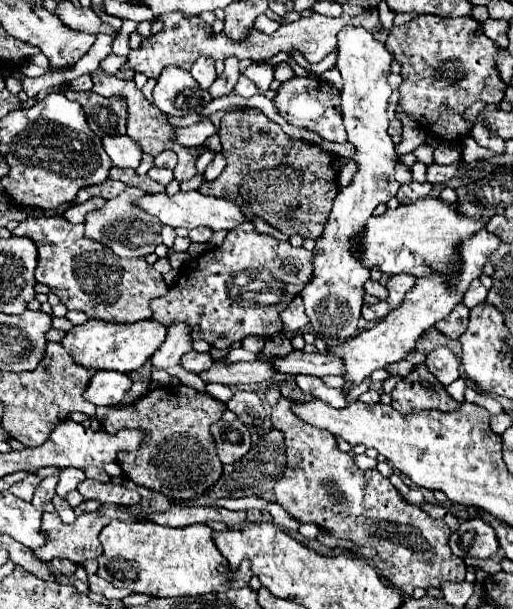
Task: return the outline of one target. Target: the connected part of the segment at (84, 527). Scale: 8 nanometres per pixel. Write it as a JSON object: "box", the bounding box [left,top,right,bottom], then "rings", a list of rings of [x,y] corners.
{"box":[34,486,174,566],"rings":[[[138,486],[136,492],[142,496],[142,502],[140,502],[138,506],[130,506],[130,508],[126,506],[126,508],[122,508],[122,506],[102,504],[100,510],[82,514],[82,516],[78,516],[72,524],[60,522],[58,514],[44,512],[44,516],[42,516],[42,530],[48,532],[50,540],[48,540],[42,548],[34,550],[36,556],[42,558],[42,560],[46,560],[46,562],[50,562],[52,558],[66,558],[66,560],[74,562],[76,566],[80,566],[80,564],[84,564],[86,560],[96,560],[96,558],[102,554],[102,544],[100,544],[100,540],[98,540],[98,534],[100,534],[100,530],[102,530],[104,526],[108,526],[112,520],[122,520],[122,522],[130,522],[130,524],[142,522],[142,520],[146,522],[146,514],[150,514],[150,512],[166,512],[166,510],[170,510],[170,508],[174,506],[174,500],[172,500],[172,498],[168,498],[168,496],[164,496],[164,494],[158,494],[158,492],[154,492],[154,490],[146,490],[146,488],[140,488],[140,486]]]}

